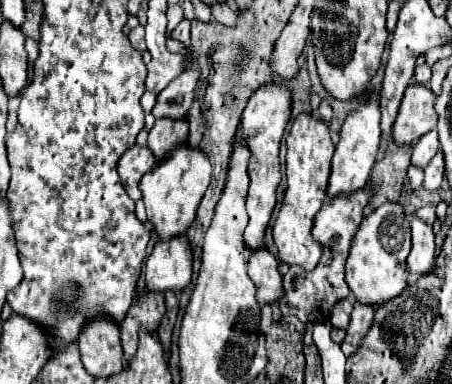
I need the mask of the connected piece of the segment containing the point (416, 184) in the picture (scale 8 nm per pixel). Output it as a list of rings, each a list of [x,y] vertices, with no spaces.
[[[409,166],[407,178],[409,178],[409,186],[413,190],[417,190],[417,188],[421,188],[421,182],[423,182],[423,170],[417,168],[417,166]]]

